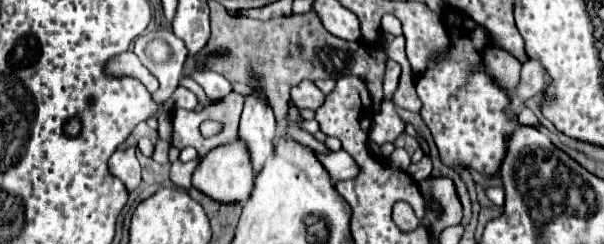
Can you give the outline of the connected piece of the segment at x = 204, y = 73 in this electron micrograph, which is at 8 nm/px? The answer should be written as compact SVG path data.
M202 69L202 71L192 71L190 77L207 91L207 95L218 95L220 98L225 98L232 92L232 86L229 81L216 73L216 71L210 71L210 69Z

